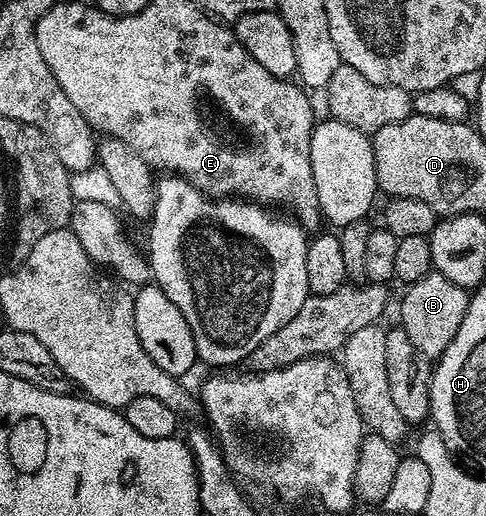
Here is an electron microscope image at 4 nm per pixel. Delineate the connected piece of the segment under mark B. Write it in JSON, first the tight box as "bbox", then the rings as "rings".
{"bbox":[399,270,470,361],"rings":[[[430,270],[421,280],[407,284],[404,300],[400,303],[399,326],[418,349],[418,353],[429,361],[439,359],[440,355],[454,341],[454,333],[458,333],[458,325],[462,325],[462,317],[466,317],[466,309],[470,298],[469,292],[463,287],[454,285],[442,277],[442,273]]]}

